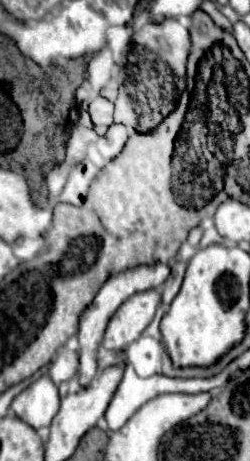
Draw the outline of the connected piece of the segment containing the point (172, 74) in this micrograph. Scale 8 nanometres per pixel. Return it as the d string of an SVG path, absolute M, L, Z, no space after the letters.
M166 18L162 22L150 20L132 36L130 50L122 68L122 88L128 96L116 100L116 122L132 126L140 132L148 132L148 128L154 128L168 112L172 112L184 88L188 44L188 30L174 18Z

